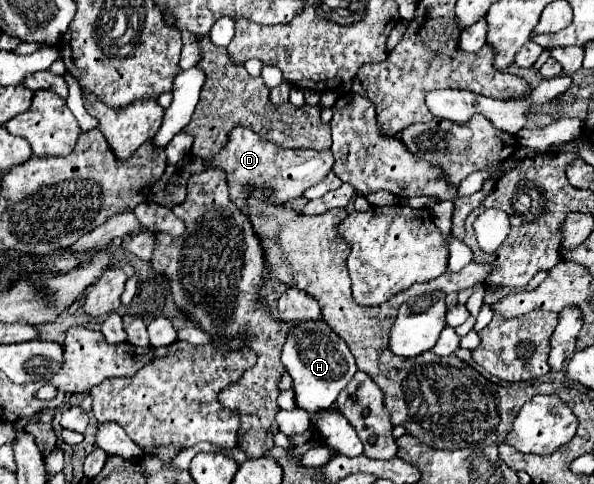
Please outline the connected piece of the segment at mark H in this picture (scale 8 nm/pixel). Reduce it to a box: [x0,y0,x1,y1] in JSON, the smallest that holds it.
[282,321,358,413]

